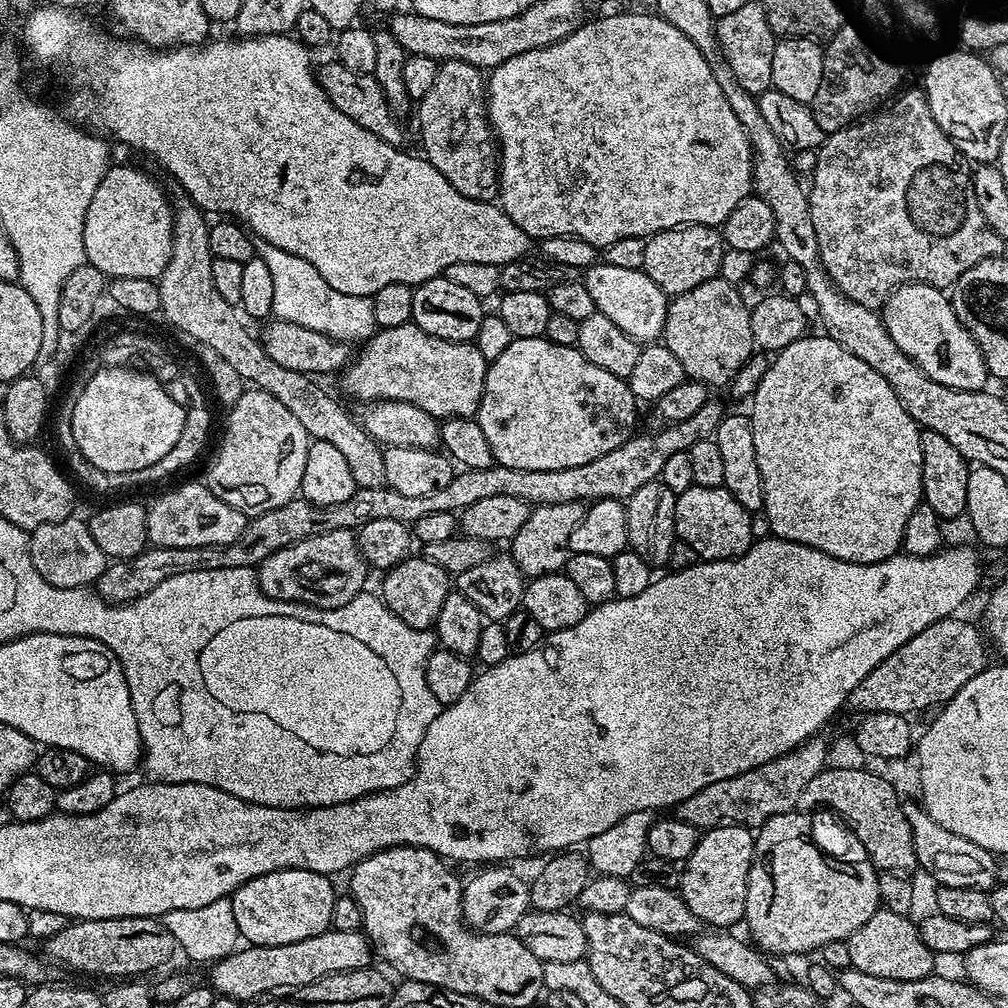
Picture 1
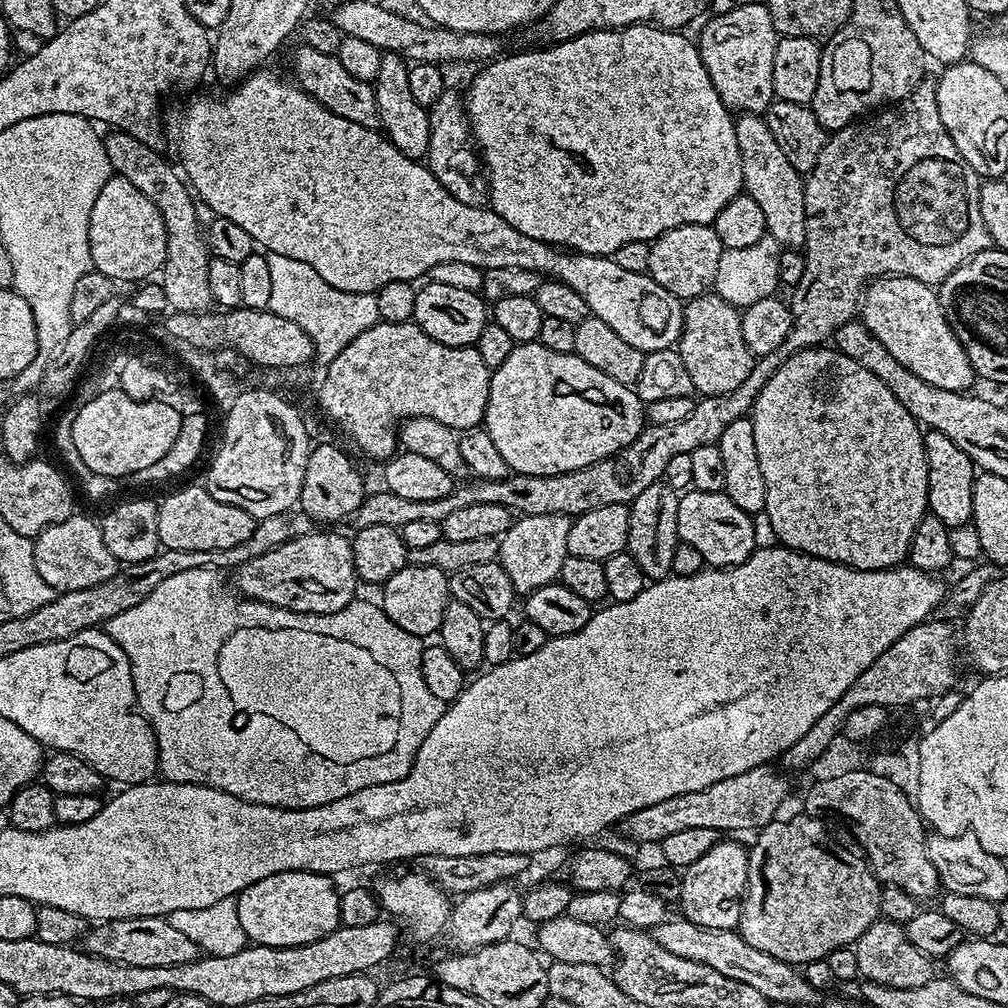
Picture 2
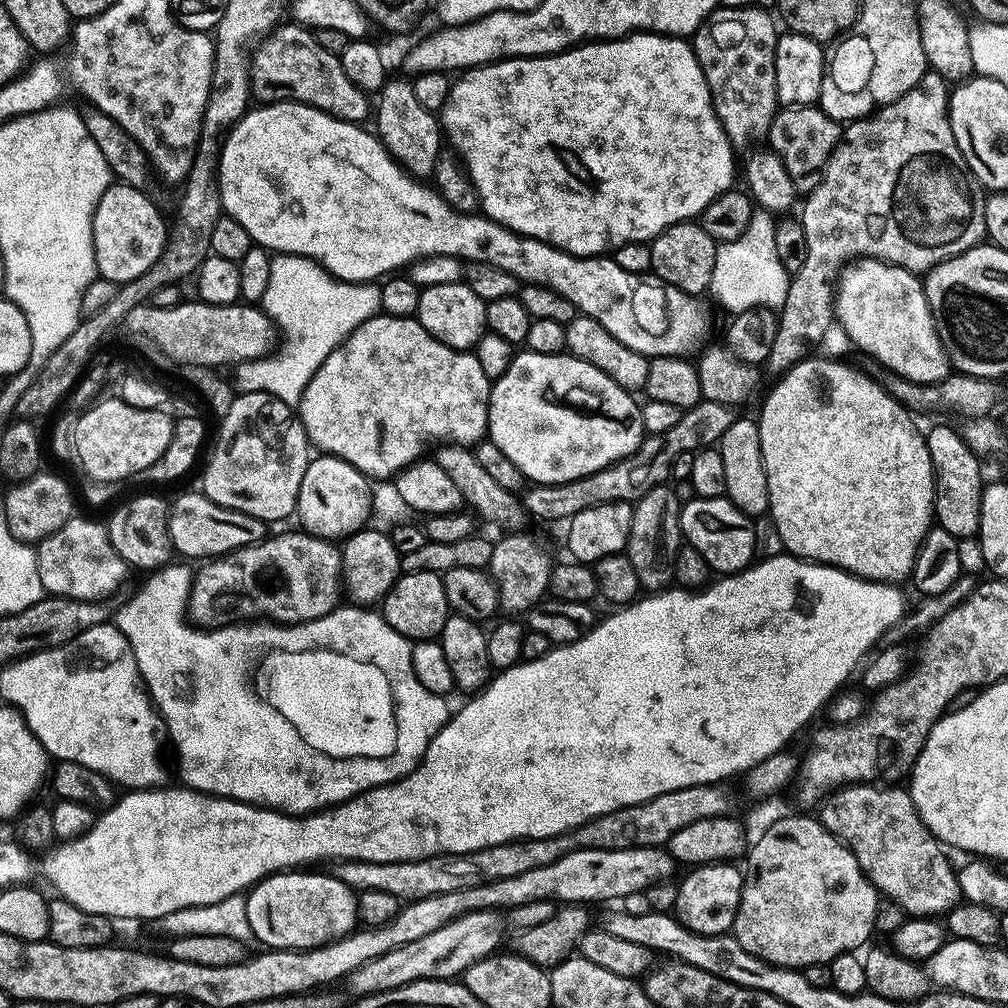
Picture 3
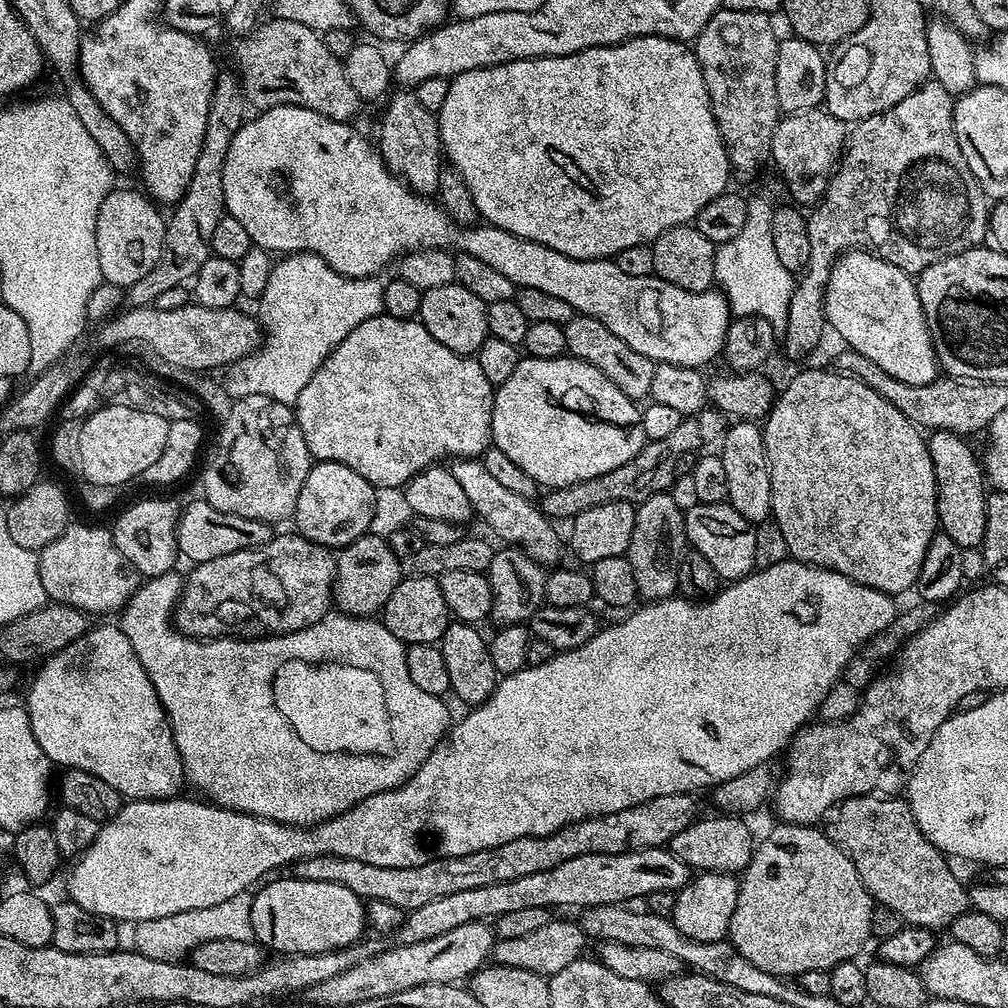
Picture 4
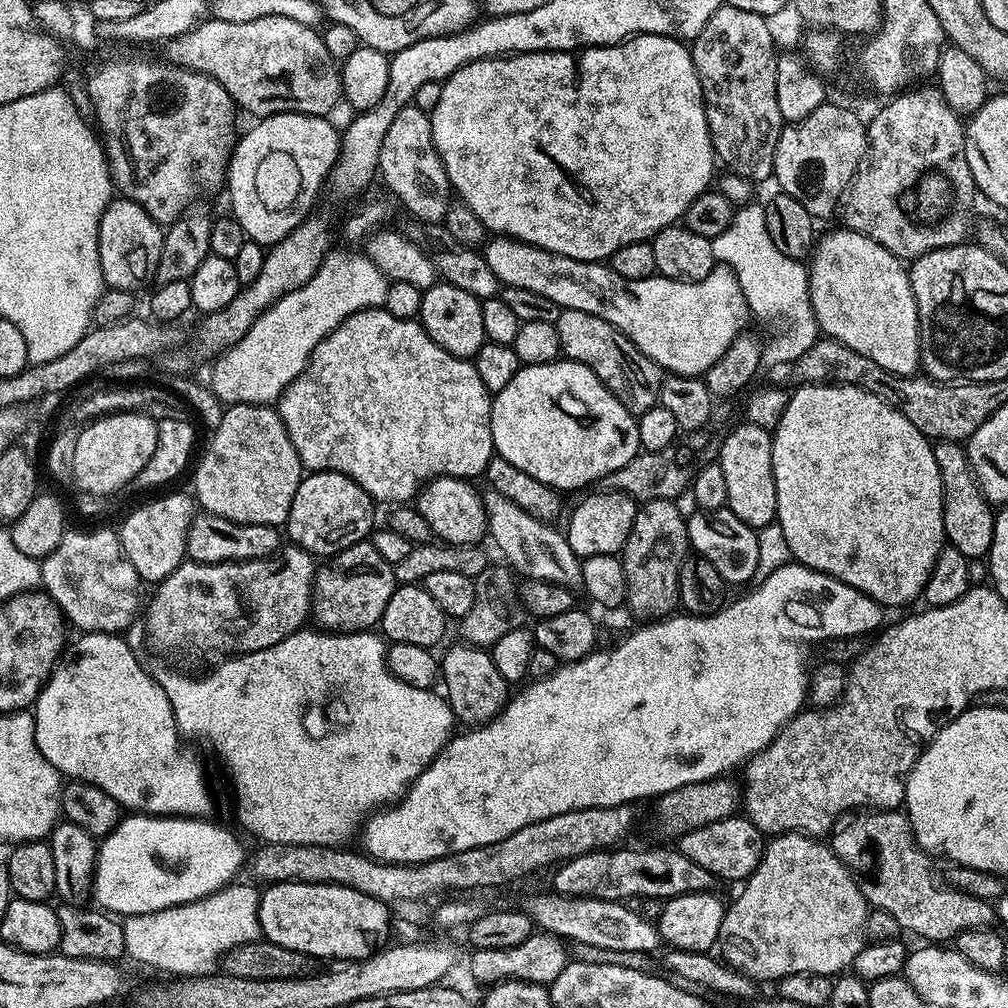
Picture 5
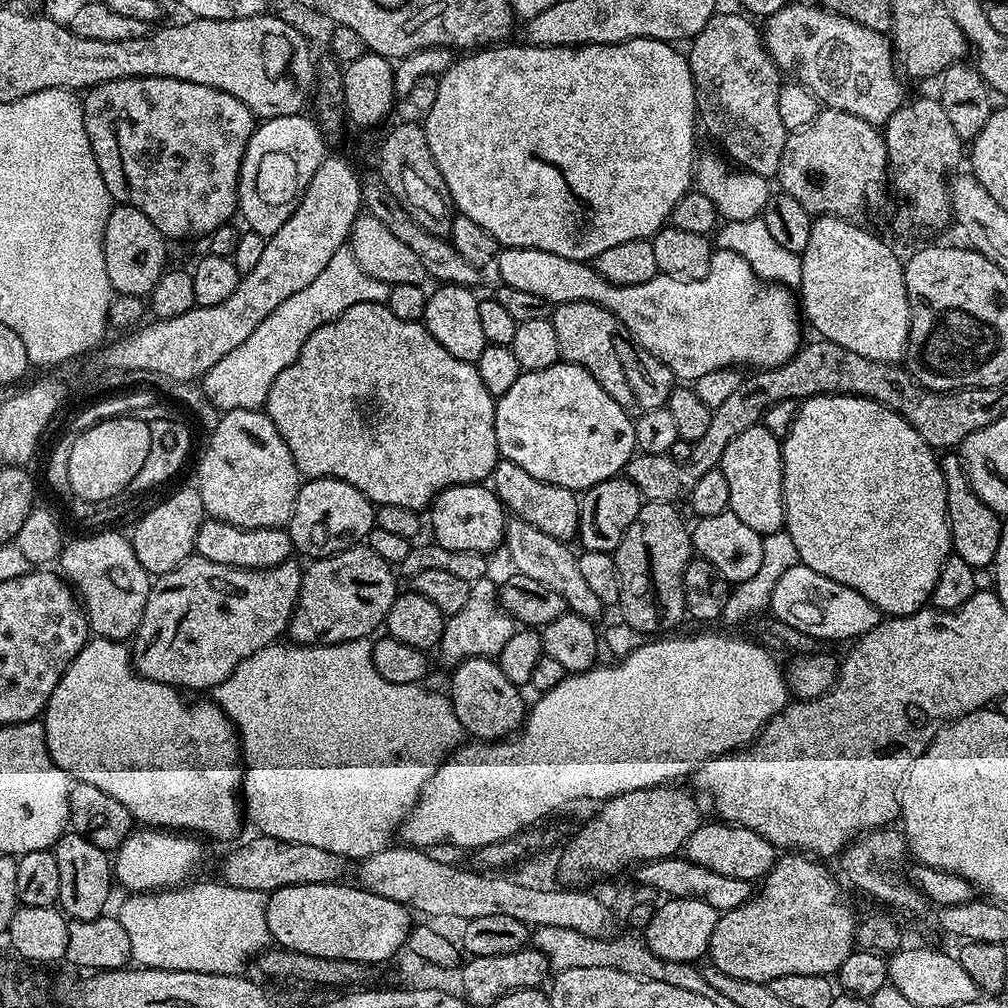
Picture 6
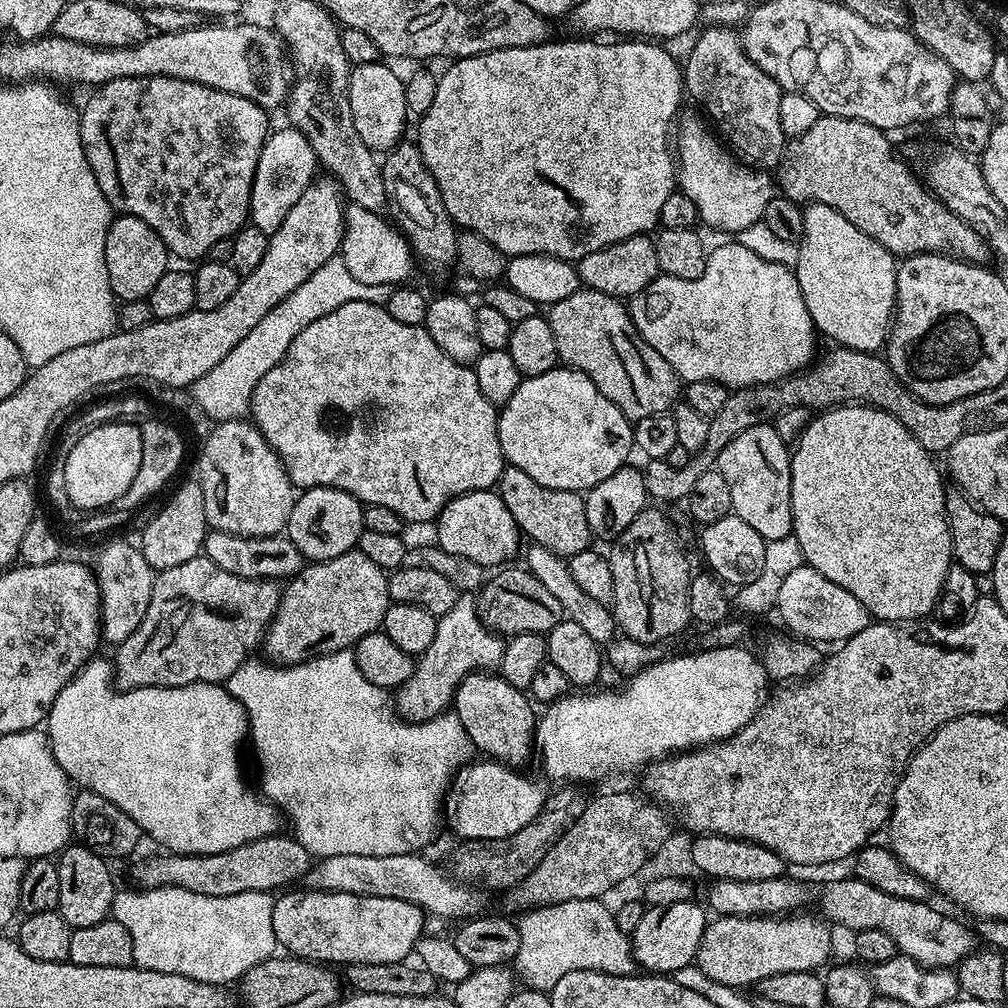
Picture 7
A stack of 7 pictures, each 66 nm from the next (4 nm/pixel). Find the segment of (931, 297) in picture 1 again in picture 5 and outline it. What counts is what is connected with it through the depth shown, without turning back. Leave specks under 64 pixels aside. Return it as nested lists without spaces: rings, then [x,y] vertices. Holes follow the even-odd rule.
[[[837,226],[833,232],[825,236],[823,233],[817,239],[807,271],[809,303],[813,306],[819,331],[825,337],[850,346],[850,350],[858,350],[858,354],[870,358],[870,362],[878,362],[882,370],[890,370],[899,376],[917,375],[920,368],[920,319],[908,268],[899,256],[890,254],[886,246],[874,242],[866,234]]]

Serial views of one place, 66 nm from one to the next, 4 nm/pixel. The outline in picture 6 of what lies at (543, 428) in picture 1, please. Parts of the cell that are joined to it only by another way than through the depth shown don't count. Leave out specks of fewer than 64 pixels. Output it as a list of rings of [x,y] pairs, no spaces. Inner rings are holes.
[[[567,362],[546,370],[521,371],[518,382],[496,400],[496,437],[503,459],[522,466],[526,474],[534,474],[542,482],[573,490],[592,488],[611,476],[621,475],[637,451],[633,417],[594,382],[585,368]]]

